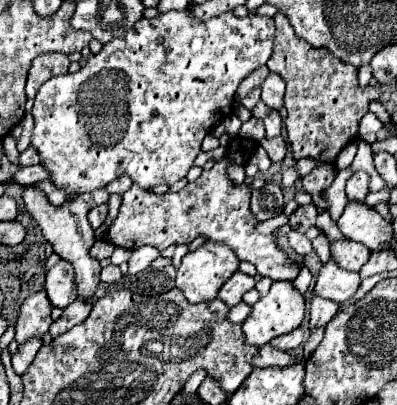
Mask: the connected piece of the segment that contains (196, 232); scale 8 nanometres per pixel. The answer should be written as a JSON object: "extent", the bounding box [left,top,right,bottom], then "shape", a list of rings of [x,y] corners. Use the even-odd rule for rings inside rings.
{"extent":[104,136,300,280],"shape":[[[236,136],[230,140],[226,148],[226,158],[216,162],[210,170],[202,172],[196,182],[186,184],[180,192],[172,194],[154,194],[150,190],[132,184],[130,190],[124,192],[124,202],[116,220],[104,232],[104,240],[120,248],[140,248],[150,244],[158,250],[168,248],[170,244],[190,244],[198,236],[206,236],[206,240],[222,242],[230,246],[240,260],[252,262],[260,276],[268,276],[272,280],[294,280],[300,268],[278,248],[274,234],[258,234],[254,228],[258,224],[256,216],[250,210],[250,186],[248,184],[234,184],[228,176],[228,164],[234,162],[238,166],[246,166],[250,156],[254,154],[254,140]]]}

